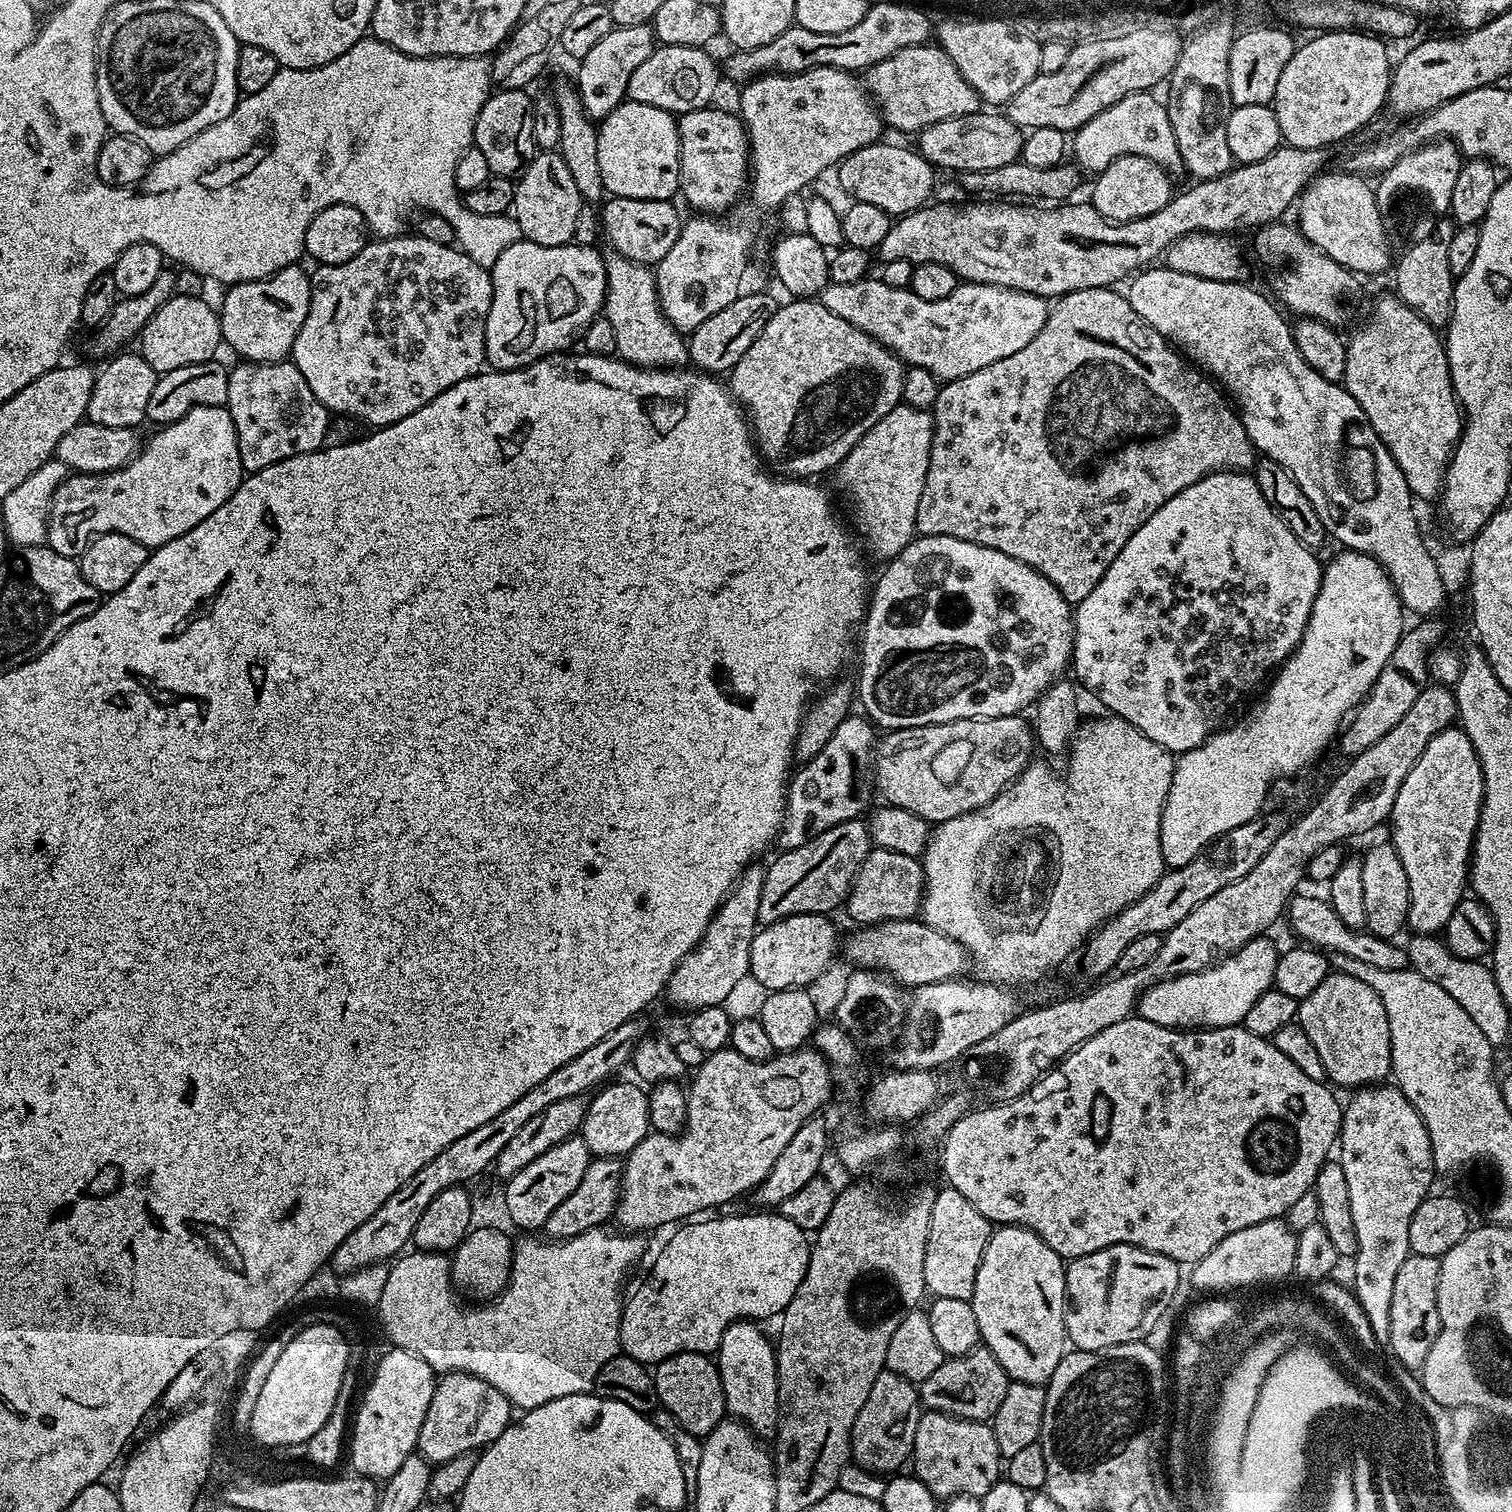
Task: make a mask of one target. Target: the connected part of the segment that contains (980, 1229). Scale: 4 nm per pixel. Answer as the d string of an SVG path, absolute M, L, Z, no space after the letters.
M950 1186L941 1187L934 1198L930 1214L930 1230L926 1242L926 1266L924 1267L924 1287L933 1297L962 1298L971 1301L974 1294L974 1278L986 1250L986 1242L992 1237L994 1225L958 1190Z

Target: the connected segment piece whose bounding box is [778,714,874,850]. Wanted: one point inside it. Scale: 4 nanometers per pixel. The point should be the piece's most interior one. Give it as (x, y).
(824, 793)

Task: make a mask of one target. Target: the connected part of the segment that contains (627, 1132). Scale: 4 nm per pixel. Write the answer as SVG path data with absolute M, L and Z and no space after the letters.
M616 1082L605 1083L591 1097L585 1110L584 1123L578 1131L586 1142L589 1153L596 1158L623 1158L630 1150L634 1150L634 1146L638 1146L638 1142L642 1142L642 1138L650 1131L648 1092L639 1083L614 1083Z

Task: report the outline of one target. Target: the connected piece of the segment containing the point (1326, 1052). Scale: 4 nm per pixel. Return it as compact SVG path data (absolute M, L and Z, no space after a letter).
M1329 971L1328 976L1322 978L1310 995L1299 1001L1296 1020L1302 1030L1306 1030L1306 1038L1314 1042L1314 1050L1318 1050L1318 1058L1322 1058L1325 1077L1333 1085L1341 1084L1347 1090L1359 1090L1389 1079L1392 1071L1390 1018L1386 1018L1386 1006L1382 1006L1382 998L1378 998L1378 994L1374 994L1366 982L1358 982L1358 978L1345 972Z

